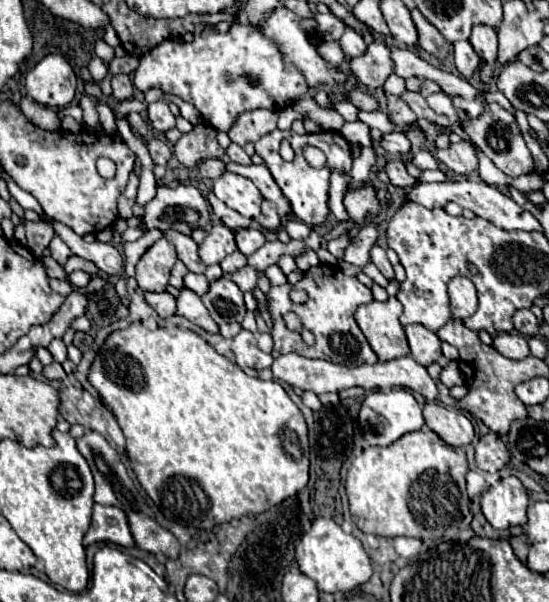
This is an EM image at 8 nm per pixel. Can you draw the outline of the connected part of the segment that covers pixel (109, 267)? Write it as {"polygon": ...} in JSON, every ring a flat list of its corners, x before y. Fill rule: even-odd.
{"polygon":[[48,220,48,224,54,228,54,232,68,244,68,248,76,256,94,262,106,274,118,274,122,270,122,256,114,246,98,242,98,240,88,244,88,242,84,242,82,236,74,234,74,230,70,230,66,224,62,224,58,220]]}

